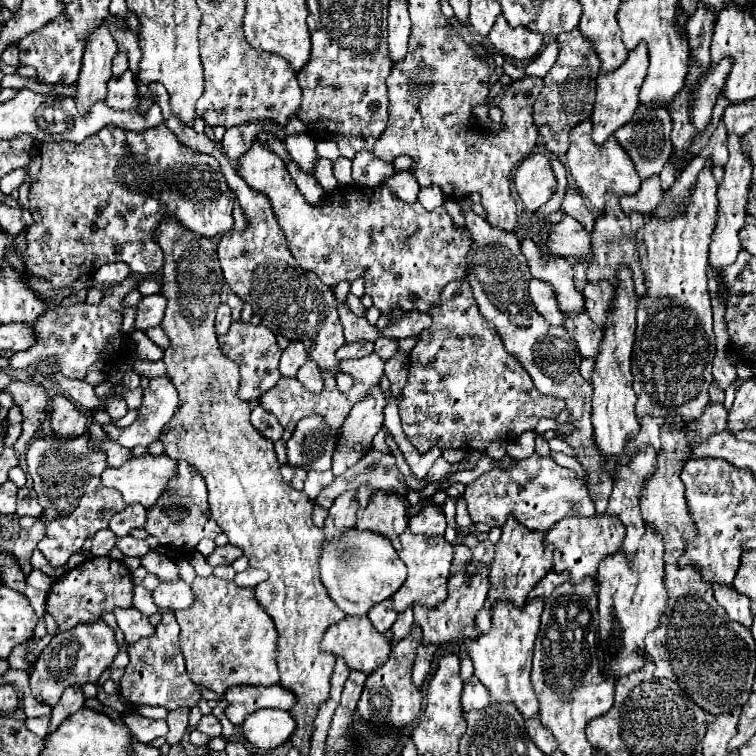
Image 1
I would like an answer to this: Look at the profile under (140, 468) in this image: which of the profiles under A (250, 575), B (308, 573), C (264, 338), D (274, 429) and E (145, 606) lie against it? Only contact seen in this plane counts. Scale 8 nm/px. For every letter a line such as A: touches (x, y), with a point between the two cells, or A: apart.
A: apart
B: touches (170, 456)
C: apart
D: apart
E: apart

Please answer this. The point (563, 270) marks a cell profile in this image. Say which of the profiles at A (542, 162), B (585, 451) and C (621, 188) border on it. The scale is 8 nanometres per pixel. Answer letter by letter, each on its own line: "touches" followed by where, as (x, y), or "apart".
A: apart
B: touches (524, 257)
C: apart

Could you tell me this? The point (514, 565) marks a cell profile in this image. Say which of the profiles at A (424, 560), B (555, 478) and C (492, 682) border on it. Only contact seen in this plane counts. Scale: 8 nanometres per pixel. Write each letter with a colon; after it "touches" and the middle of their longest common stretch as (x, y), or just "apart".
A: apart
B: touches (521, 524)
C: touches (497, 601)

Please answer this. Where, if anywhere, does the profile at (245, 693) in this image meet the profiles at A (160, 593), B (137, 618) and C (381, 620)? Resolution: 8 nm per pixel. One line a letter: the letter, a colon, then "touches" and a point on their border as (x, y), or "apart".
A: apart
B: apart
C: apart

